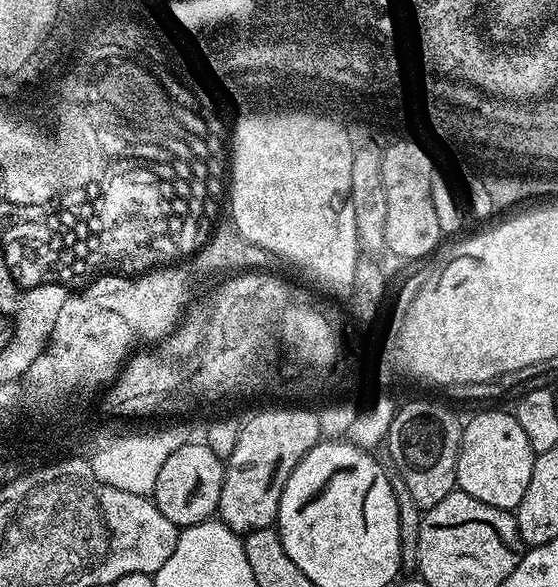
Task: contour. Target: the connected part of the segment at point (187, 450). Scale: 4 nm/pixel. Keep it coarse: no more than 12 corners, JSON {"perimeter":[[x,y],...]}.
{"perimeter":[[192,440],[163,463],[153,503],[178,528],[217,514],[225,462]]}

